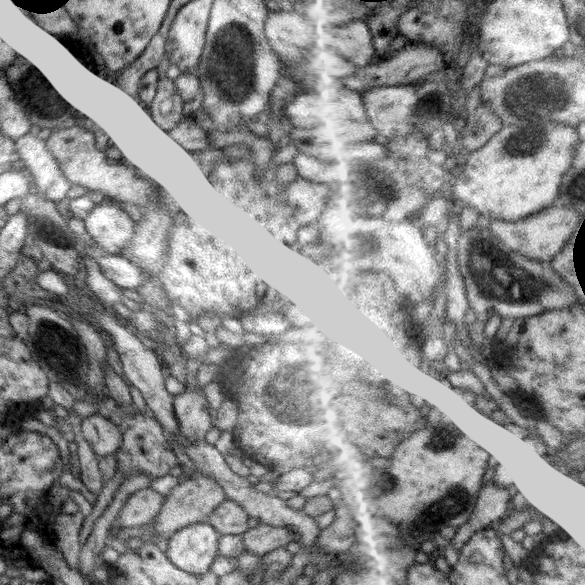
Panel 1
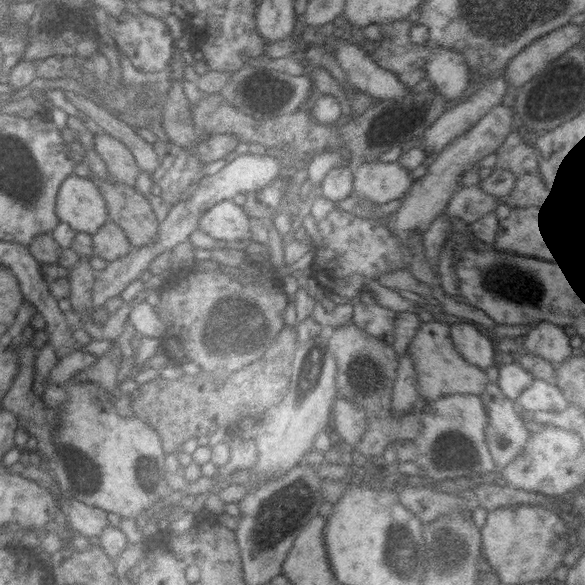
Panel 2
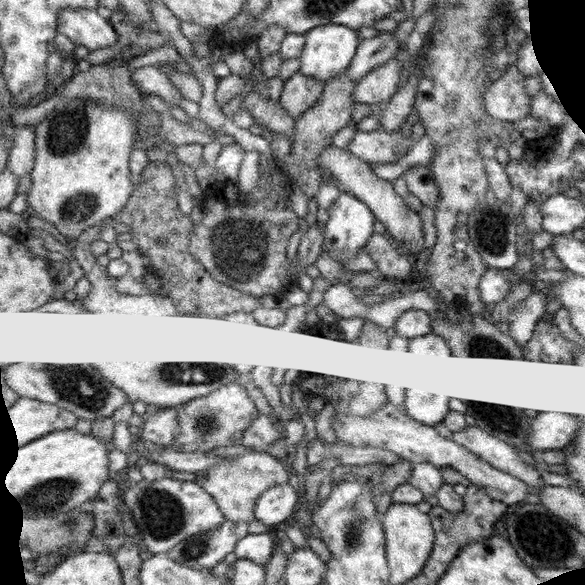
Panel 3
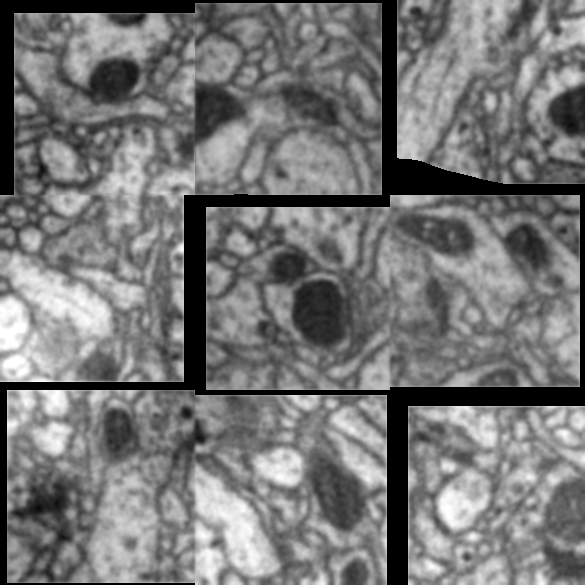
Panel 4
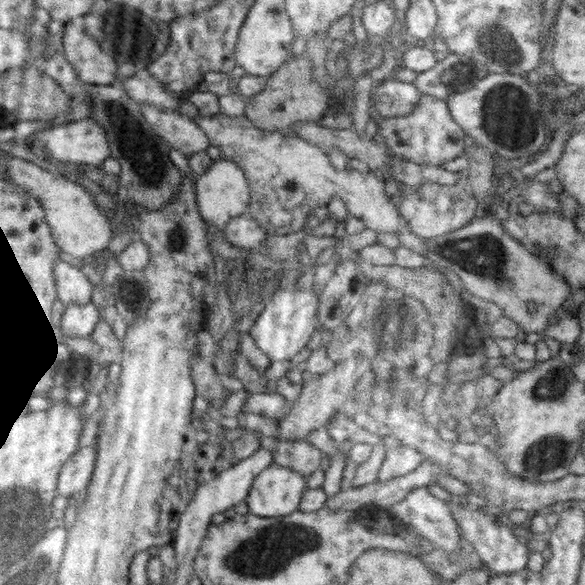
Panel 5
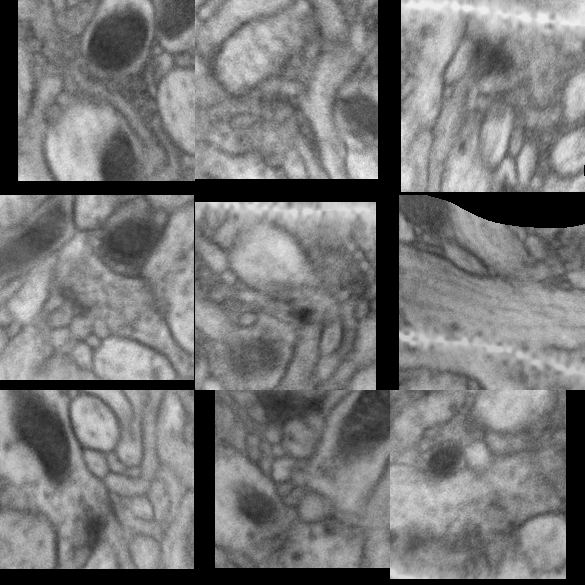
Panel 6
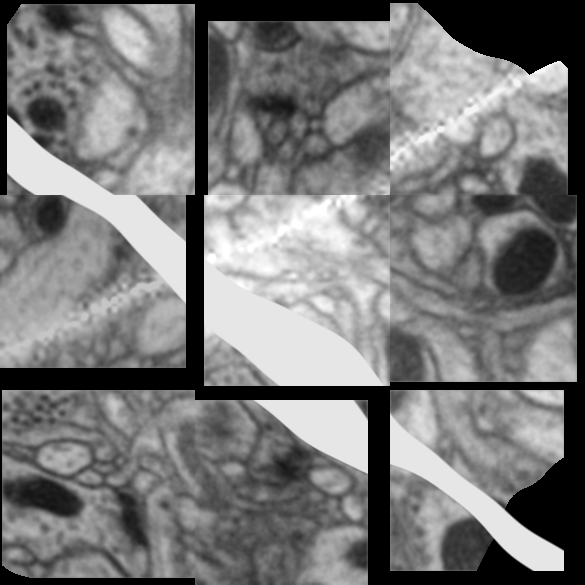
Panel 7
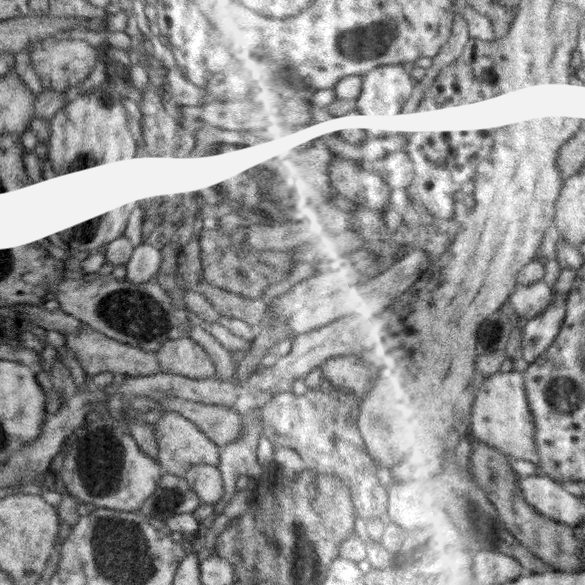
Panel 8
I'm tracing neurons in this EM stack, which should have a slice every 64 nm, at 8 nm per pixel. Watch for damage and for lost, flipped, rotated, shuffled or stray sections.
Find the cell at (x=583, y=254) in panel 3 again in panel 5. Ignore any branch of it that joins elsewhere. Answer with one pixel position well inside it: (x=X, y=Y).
(x=72, y=288)

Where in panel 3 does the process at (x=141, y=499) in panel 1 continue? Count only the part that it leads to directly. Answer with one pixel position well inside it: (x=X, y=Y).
(x=380, y=84)

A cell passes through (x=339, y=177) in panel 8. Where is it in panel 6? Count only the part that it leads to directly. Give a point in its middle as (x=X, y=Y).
(x=171, y=417)

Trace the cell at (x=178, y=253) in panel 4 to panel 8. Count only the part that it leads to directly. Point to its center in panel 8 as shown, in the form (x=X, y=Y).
(x=205, y=480)

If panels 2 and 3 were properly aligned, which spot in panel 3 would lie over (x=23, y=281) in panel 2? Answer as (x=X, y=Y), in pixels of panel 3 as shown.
(x=239, y=21)

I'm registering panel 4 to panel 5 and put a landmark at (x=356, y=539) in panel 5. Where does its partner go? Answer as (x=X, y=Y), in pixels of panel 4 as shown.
(x=287, y=118)

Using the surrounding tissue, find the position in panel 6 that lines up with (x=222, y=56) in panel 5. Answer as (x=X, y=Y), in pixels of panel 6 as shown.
(x=110, y=326)

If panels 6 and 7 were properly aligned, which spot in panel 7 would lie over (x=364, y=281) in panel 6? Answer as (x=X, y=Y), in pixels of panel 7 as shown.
(x=301, y=255)

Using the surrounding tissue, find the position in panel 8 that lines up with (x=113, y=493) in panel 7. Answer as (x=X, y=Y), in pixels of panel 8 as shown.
(x=317, y=83)

